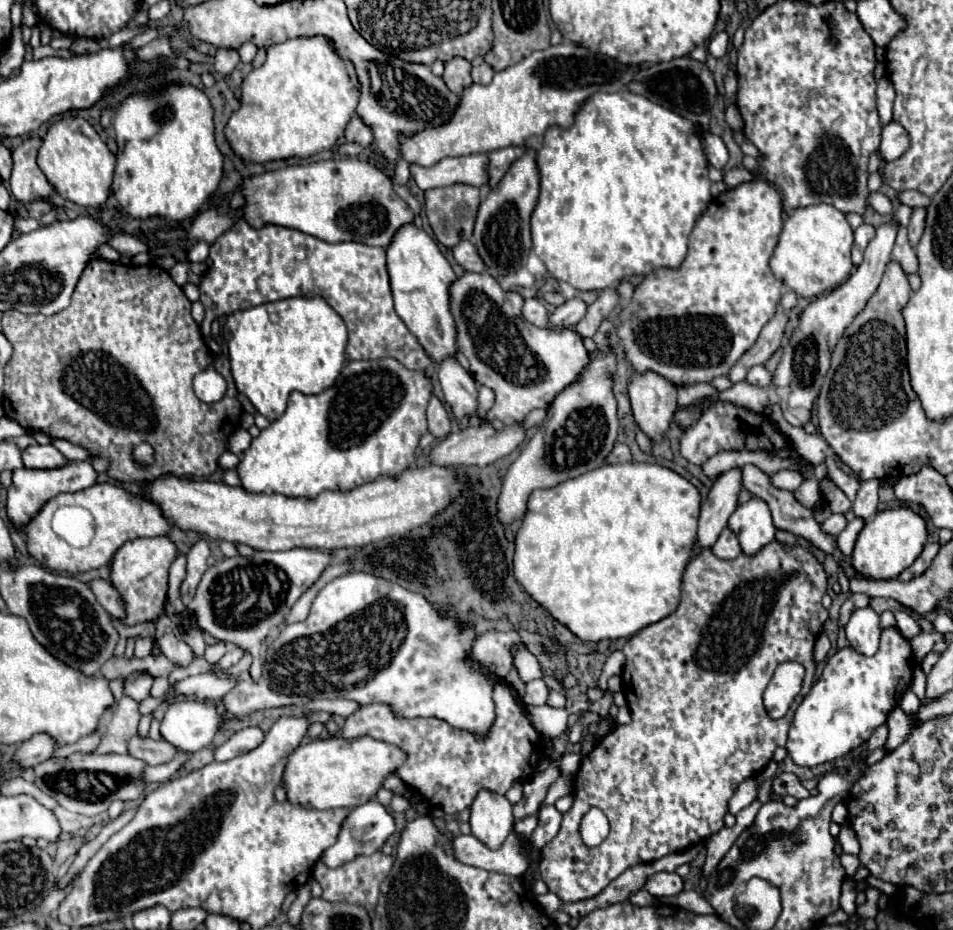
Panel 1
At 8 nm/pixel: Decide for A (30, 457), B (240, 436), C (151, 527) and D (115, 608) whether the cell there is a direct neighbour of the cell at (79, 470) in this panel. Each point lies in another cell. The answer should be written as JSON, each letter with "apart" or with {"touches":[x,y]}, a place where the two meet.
{"A":{"touches":[44,468]},"B":"apart","C":{"touches":[53,497]},"D":"apart"}

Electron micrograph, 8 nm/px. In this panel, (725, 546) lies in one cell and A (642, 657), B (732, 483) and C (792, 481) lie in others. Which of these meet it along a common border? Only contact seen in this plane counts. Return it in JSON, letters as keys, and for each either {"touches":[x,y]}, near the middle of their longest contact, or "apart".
{"A":{"touches":[723,559]},"B":{"touches":[718,537]},"C":"apart"}

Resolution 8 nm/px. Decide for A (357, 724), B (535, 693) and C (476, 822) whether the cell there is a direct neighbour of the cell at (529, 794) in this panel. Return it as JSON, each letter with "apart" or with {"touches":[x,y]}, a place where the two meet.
{"A":{"touches":[530,776]},"B":"apart","C":{"touches":[513,813]}}

